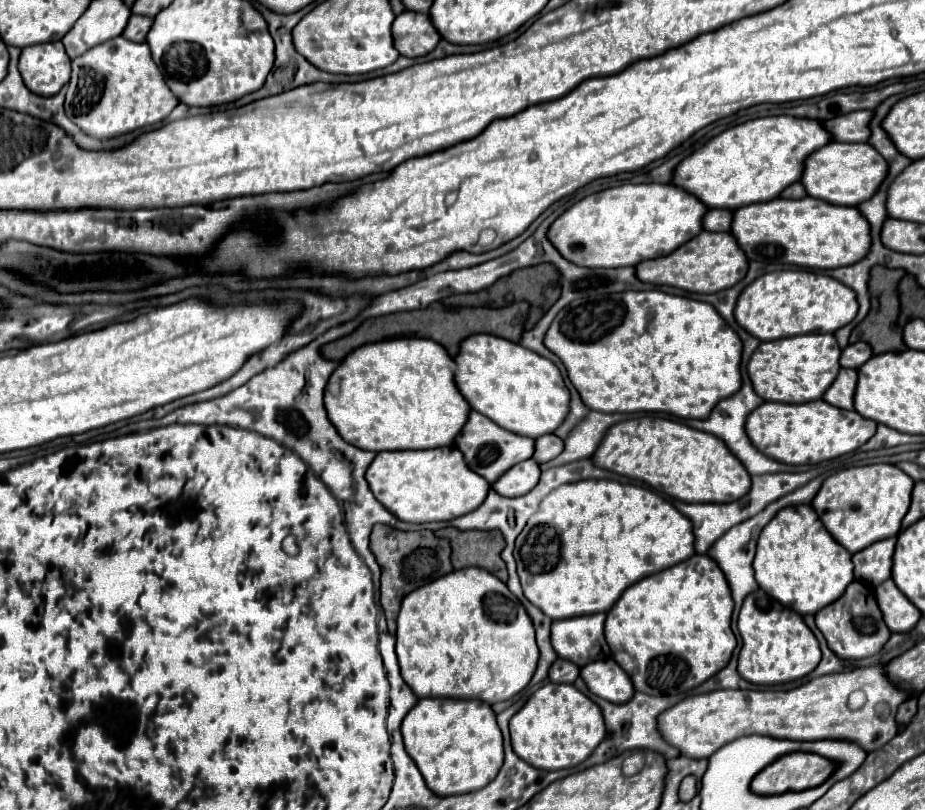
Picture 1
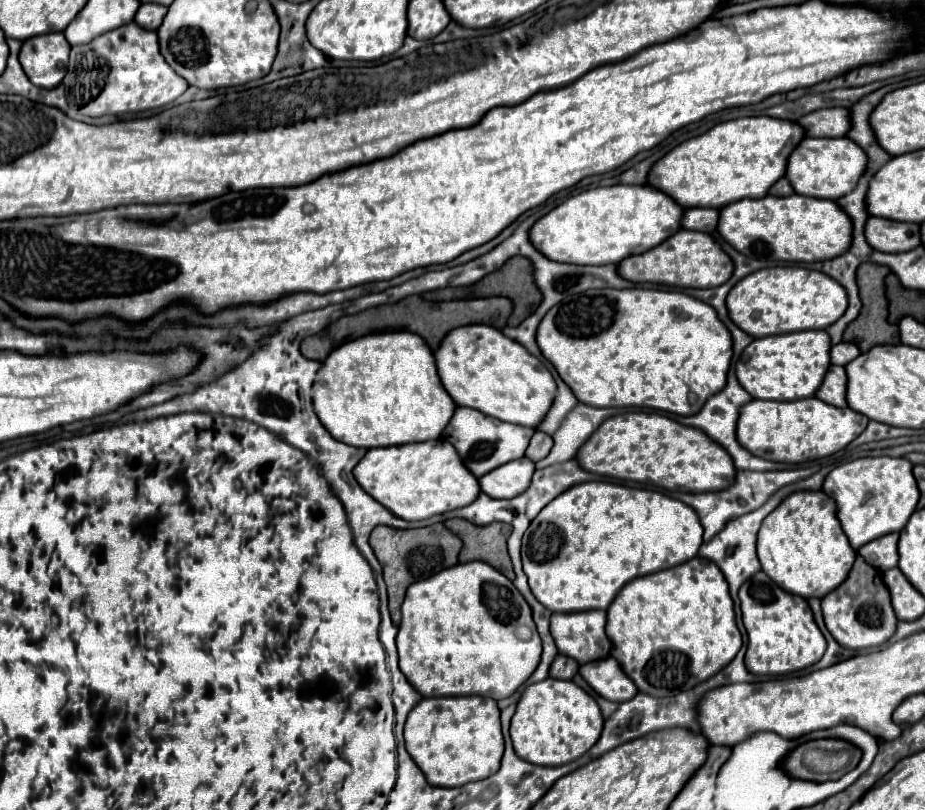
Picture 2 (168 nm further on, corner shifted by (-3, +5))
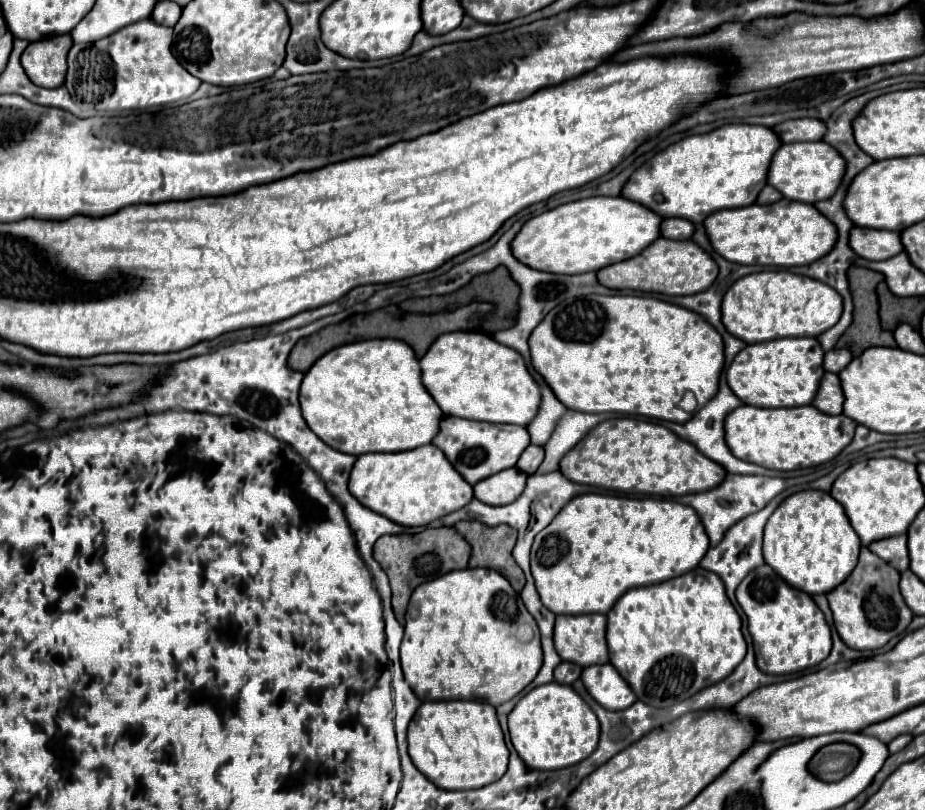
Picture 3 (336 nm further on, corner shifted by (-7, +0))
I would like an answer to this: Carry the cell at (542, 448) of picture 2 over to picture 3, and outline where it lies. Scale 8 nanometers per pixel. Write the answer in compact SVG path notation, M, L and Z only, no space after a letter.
M529 446L521 454L521 458L517 462L517 468L521 472L525 472L525 474L535 474L537 468L539 468L539 464L543 462L543 458L545 458L545 450L541 446Z

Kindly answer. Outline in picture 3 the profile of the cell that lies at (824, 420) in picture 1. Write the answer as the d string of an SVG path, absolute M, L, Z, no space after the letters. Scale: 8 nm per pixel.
M739 406L725 420L725 440L731 452L745 460L771 470L799 470L833 460L855 434L857 422L847 416L829 416L815 406L799 408L757 408Z

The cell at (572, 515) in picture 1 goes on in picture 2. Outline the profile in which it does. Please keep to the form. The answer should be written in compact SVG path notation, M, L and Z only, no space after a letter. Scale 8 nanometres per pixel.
M605 481L573 485L553 499L523 537L523 571L537 601L555 613L607 609L625 583L693 559L703 543L697 513L661 491Z

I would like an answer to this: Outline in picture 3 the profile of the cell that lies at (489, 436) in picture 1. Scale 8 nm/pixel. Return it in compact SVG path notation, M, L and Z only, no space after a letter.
M445 416L441 420L439 434L433 438L433 444L445 452L447 460L469 484L477 484L479 480L485 480L505 468L515 466L517 458L531 444L531 440L529 440L529 432L523 426L473 422L465 418Z

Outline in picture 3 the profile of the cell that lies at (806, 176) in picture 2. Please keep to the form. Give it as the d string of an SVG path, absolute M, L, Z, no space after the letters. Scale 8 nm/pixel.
M827 142L783 144L775 152L769 168L771 186L775 186L785 198L807 204L819 202L821 198L831 198L837 192L837 186L841 186L843 176L845 176L845 158L841 158L841 154Z

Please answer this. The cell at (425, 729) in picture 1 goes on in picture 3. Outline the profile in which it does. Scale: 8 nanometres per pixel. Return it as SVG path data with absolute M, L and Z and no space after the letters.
M441 700L423 702L407 728L409 756L417 770L437 788L471 790L499 780L507 772L509 750L497 712L487 702Z

